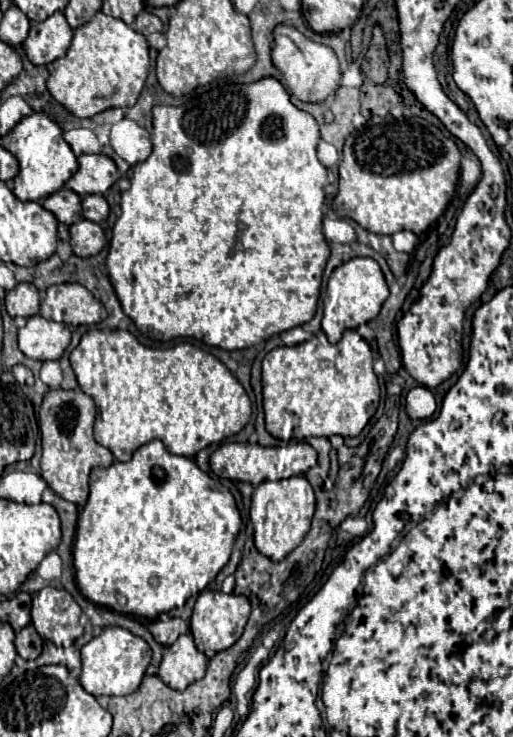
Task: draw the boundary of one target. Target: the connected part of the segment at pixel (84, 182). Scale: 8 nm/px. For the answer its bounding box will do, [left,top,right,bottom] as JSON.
[66,154,120,196]

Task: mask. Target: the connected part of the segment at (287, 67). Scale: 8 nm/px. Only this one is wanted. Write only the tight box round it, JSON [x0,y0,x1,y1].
[272,24,340,102]

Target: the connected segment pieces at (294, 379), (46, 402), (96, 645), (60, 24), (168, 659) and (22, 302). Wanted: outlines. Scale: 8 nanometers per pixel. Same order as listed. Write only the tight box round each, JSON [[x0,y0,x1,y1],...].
[[262,330,380,442],[38,388,114,508],[80,626,152,696],[24,12,72,64],[160,634,208,690],[6,282,40,318]]

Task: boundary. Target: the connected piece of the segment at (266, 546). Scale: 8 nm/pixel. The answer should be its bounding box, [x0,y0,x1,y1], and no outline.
[250,476,316,560]

